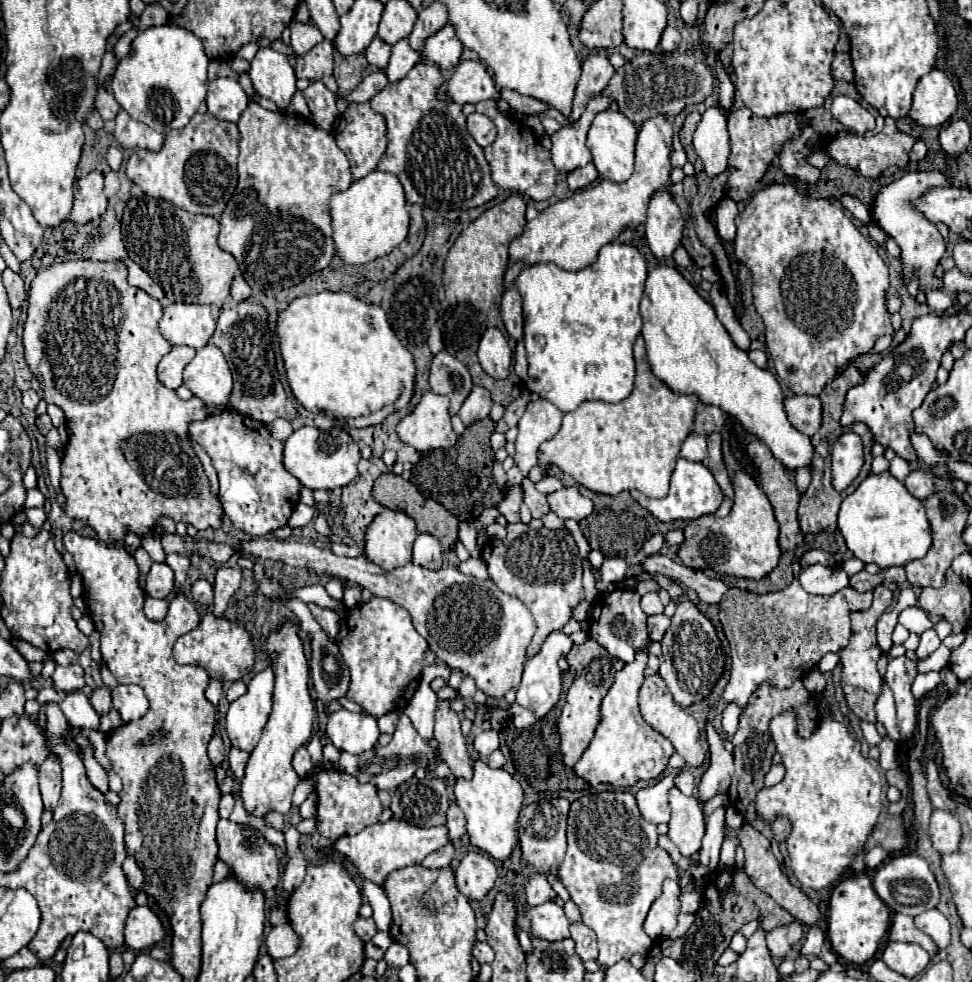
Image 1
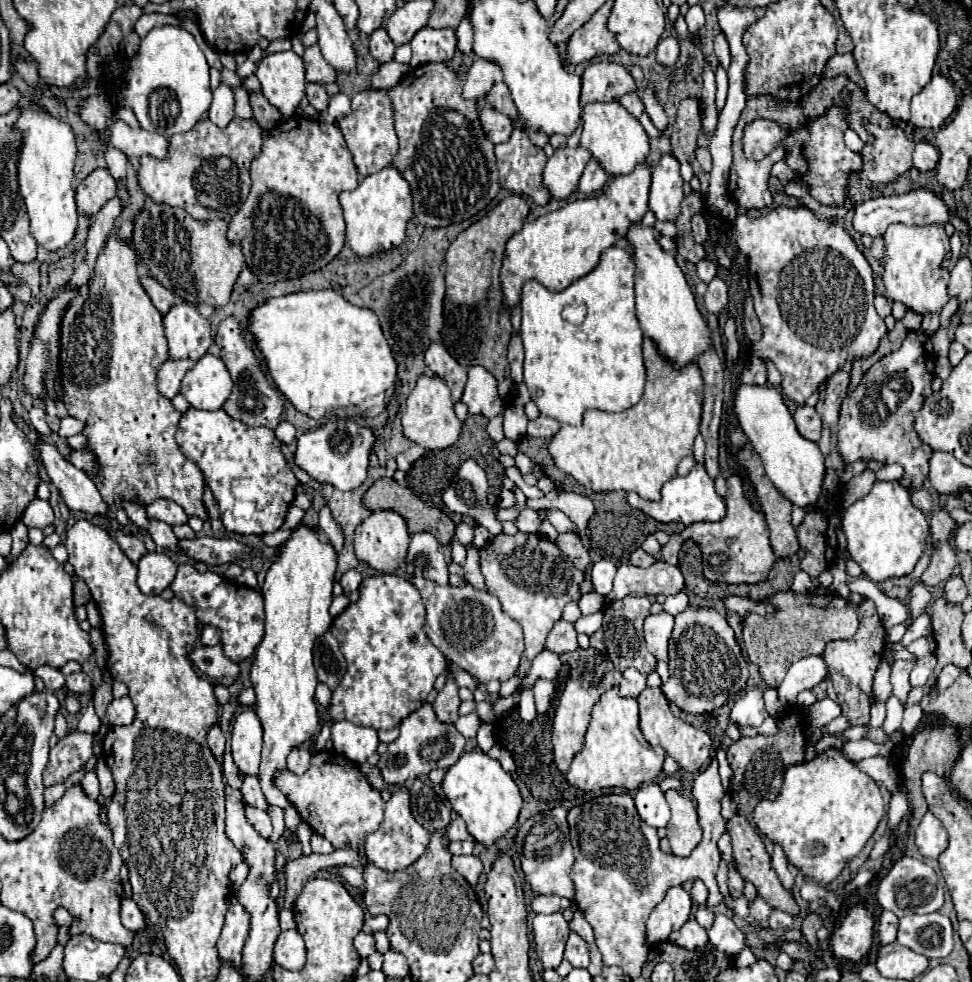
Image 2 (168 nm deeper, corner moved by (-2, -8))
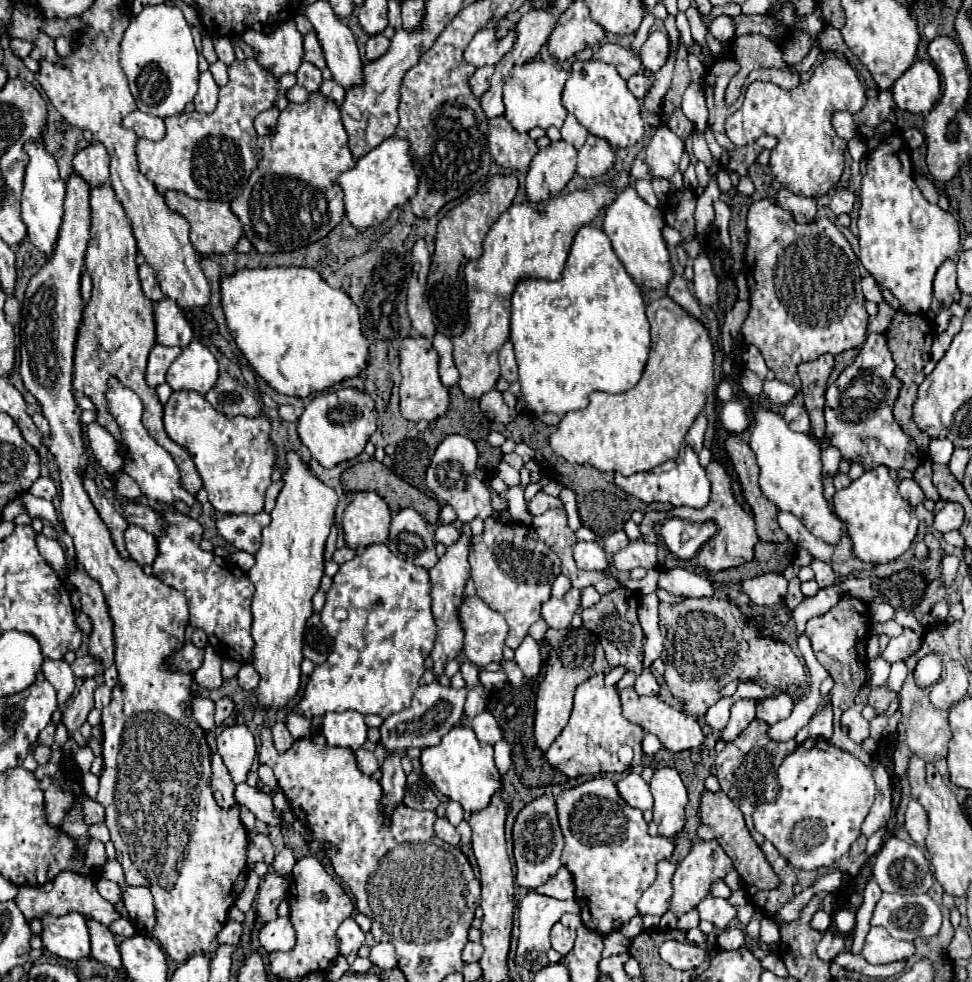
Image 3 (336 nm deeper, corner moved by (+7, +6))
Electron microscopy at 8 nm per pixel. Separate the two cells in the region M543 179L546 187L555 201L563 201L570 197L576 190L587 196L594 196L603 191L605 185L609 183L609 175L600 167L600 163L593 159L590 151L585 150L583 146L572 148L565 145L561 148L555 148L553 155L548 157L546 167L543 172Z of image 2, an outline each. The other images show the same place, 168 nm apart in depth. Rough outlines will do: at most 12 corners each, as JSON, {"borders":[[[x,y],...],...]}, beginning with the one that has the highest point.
{"borders":[[[555,148],[543,179],[556,202],[577,190],[592,154]],[[590,159],[577,190],[587,196],[600,194],[609,175]]]}

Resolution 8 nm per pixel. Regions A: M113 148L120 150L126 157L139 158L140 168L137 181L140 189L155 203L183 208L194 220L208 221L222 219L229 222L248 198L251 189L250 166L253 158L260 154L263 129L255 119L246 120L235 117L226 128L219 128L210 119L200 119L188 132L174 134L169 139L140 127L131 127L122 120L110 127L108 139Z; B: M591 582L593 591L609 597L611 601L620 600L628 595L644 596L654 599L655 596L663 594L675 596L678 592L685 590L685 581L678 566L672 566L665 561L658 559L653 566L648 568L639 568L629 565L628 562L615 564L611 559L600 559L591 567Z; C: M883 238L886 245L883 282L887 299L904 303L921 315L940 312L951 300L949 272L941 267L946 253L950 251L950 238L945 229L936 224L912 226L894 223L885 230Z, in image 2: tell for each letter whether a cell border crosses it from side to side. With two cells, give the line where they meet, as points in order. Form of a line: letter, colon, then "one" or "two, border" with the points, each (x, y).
A: two, border (169, 139), (167, 151), (163, 157), (158, 158), (144, 154), (139, 158)
B: two, border (618, 564), (612, 588), (608, 594), (609, 596)
C: one

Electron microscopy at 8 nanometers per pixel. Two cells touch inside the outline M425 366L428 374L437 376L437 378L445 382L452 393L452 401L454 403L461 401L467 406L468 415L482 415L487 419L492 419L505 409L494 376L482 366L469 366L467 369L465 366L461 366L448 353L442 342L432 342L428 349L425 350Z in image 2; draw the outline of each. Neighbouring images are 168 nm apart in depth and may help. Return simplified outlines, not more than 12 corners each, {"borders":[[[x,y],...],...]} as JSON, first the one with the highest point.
{"borders":[[[442,342],[425,350],[428,374],[445,382],[452,401],[460,402],[467,369]],[[469,366],[461,402],[492,419],[505,406],[494,376]]]}

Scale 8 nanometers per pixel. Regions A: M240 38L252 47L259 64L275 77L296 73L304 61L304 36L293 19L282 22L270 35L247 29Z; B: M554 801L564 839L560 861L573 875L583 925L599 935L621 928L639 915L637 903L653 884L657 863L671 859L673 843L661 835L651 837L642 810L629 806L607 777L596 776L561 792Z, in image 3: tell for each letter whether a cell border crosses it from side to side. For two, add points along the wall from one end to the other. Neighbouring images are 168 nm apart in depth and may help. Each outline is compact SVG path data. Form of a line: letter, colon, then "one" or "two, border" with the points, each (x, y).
A: one
B: one

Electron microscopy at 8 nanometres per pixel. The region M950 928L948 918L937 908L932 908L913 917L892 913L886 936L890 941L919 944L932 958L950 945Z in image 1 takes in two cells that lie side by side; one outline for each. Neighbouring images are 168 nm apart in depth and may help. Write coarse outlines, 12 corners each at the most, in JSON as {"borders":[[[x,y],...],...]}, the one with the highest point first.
{"borders":[[[937,908],[913,916],[939,951],[950,945],[950,922]],[[892,913],[890,941],[913,942],[930,957],[939,951],[913,917]]]}

